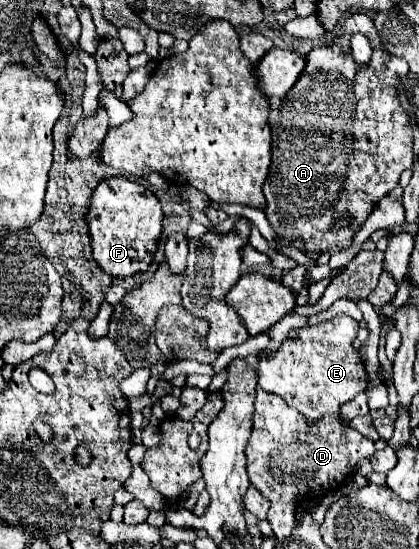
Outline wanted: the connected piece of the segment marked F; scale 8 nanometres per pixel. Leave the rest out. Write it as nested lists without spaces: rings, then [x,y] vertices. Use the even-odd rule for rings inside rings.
[[[124,177],[104,179],[92,195],[92,207],[86,219],[92,235],[92,253],[102,271],[112,277],[128,277],[146,271],[162,235],[162,219],[160,201],[150,189]]]

